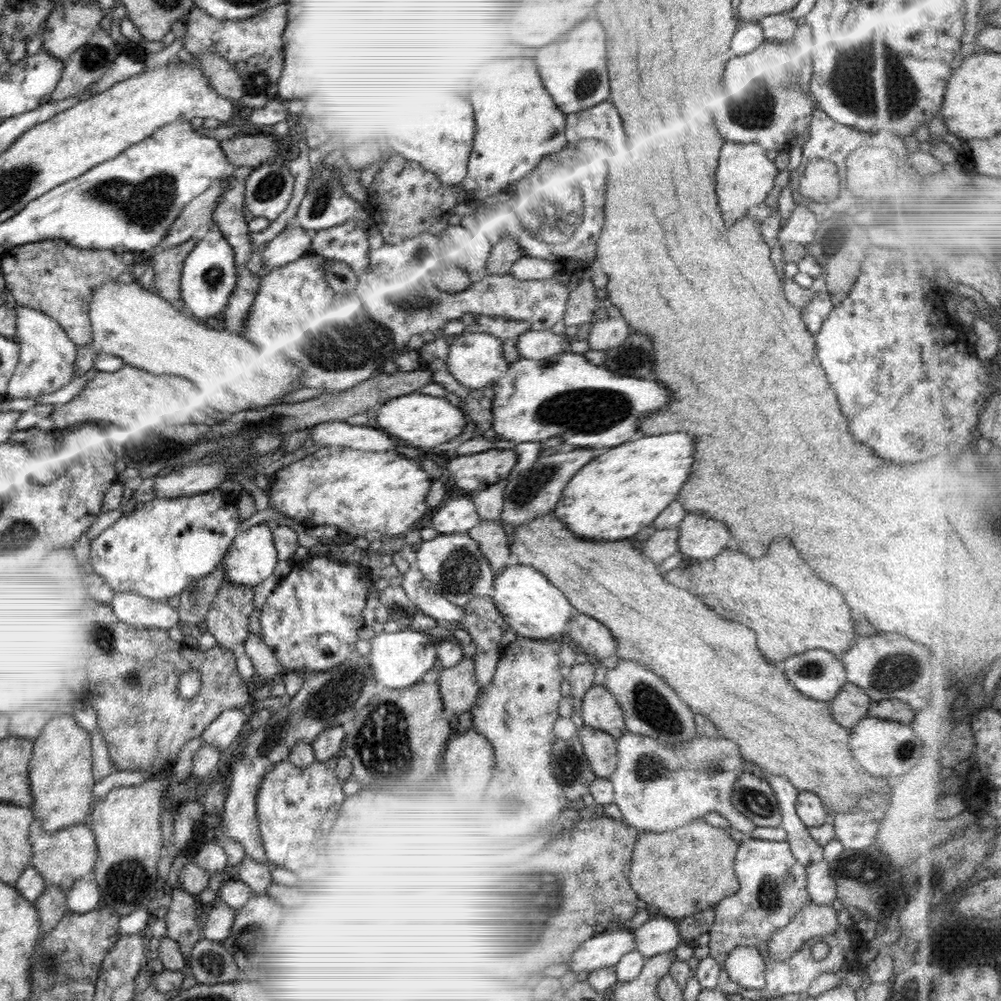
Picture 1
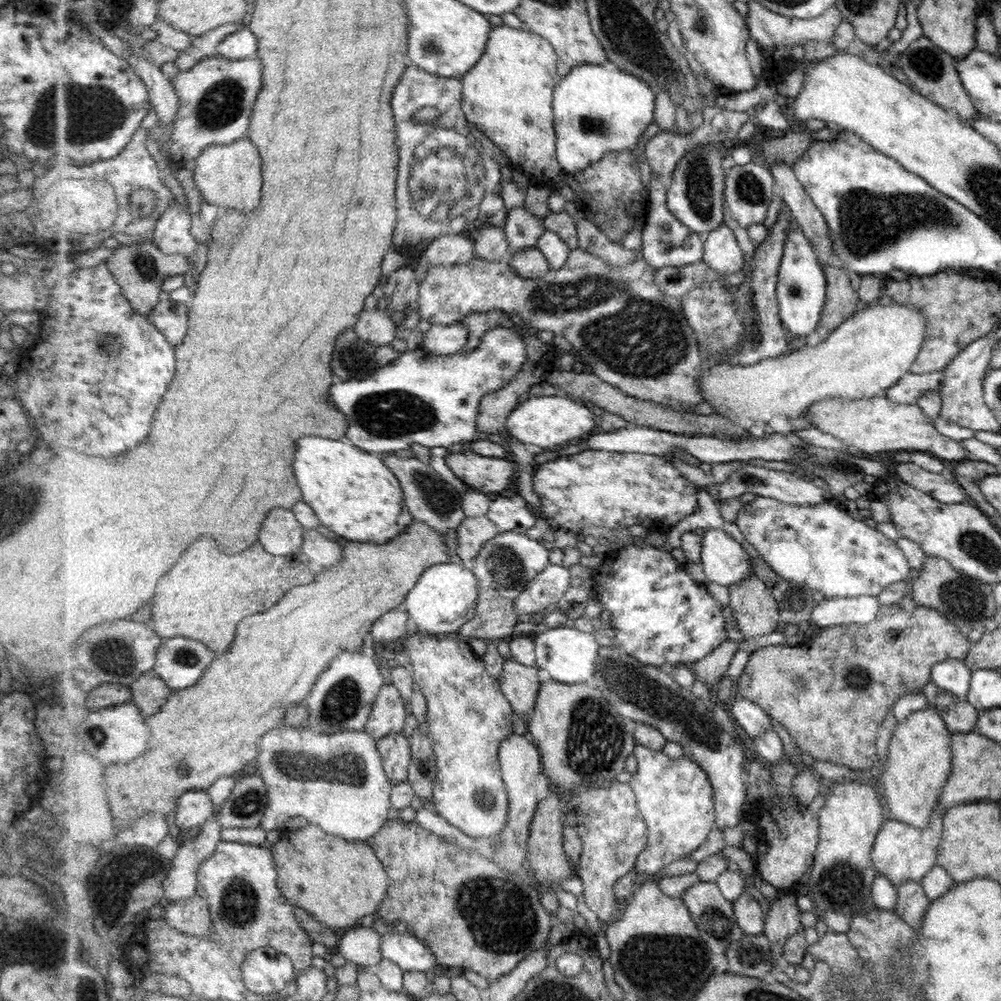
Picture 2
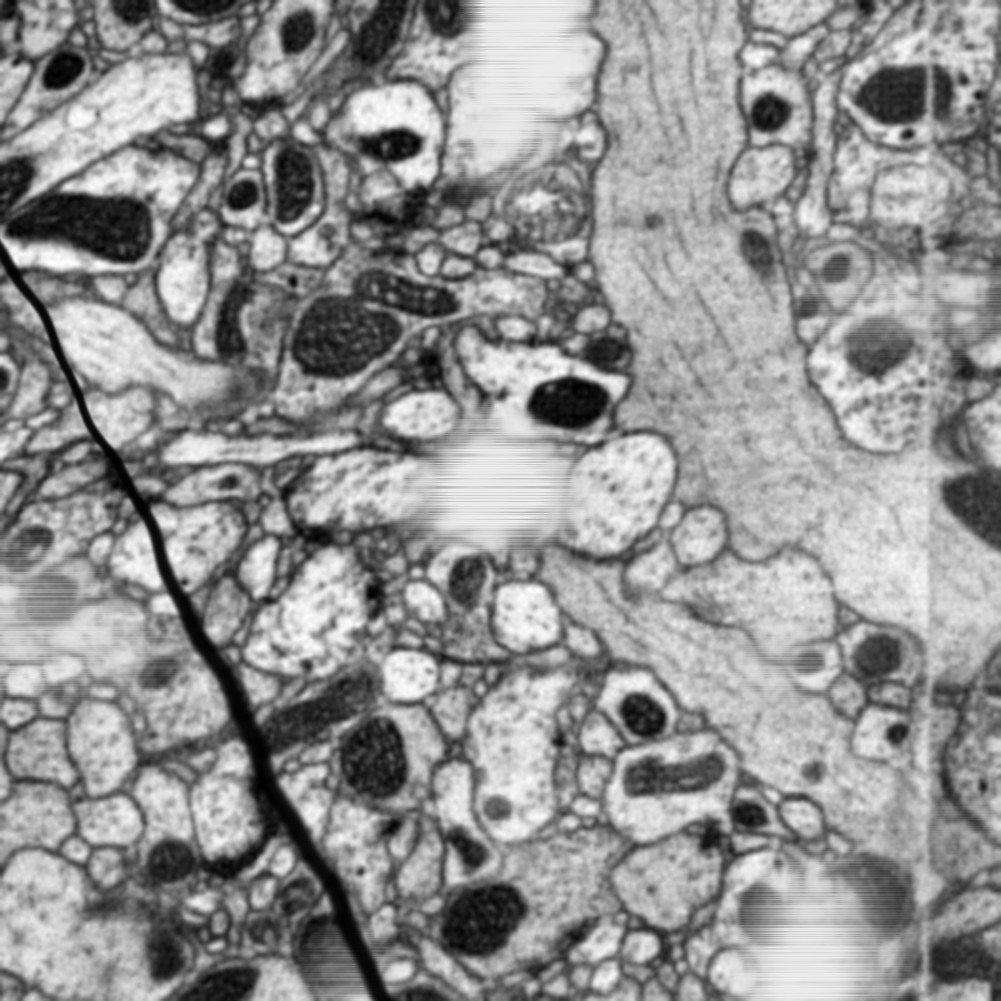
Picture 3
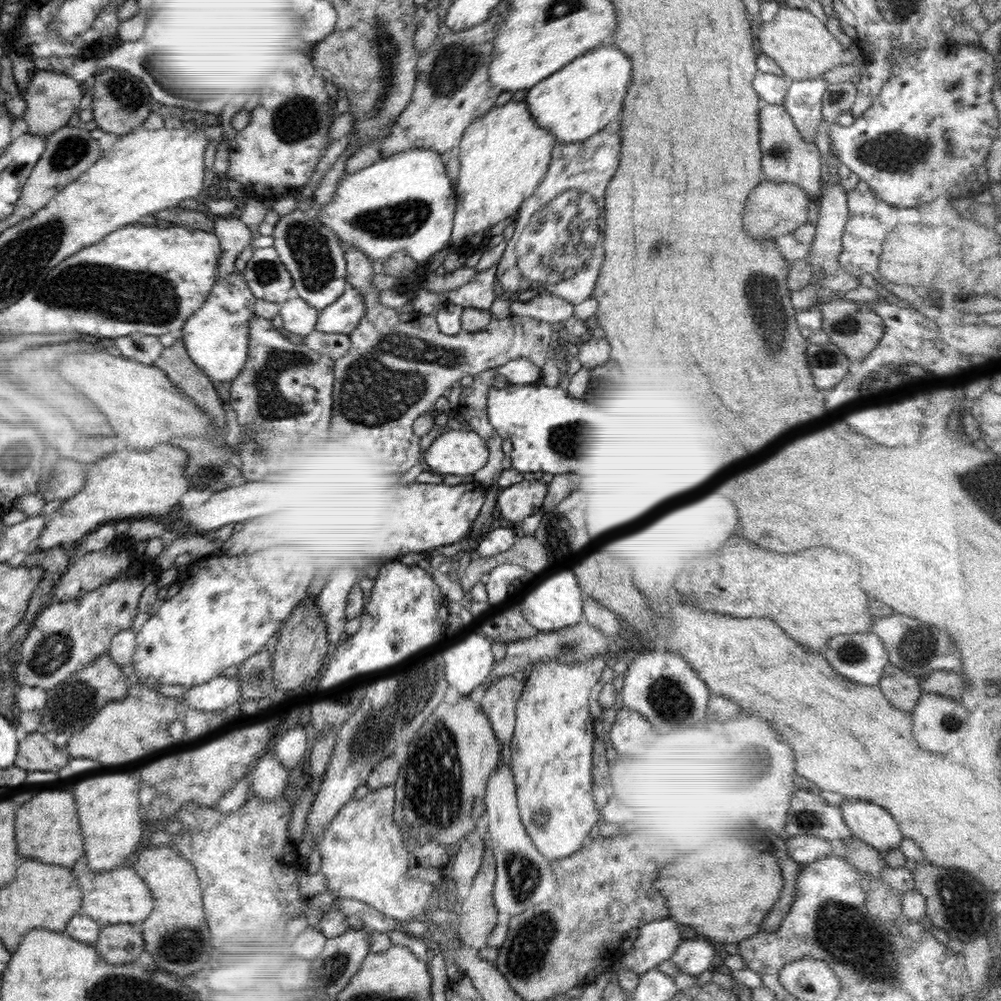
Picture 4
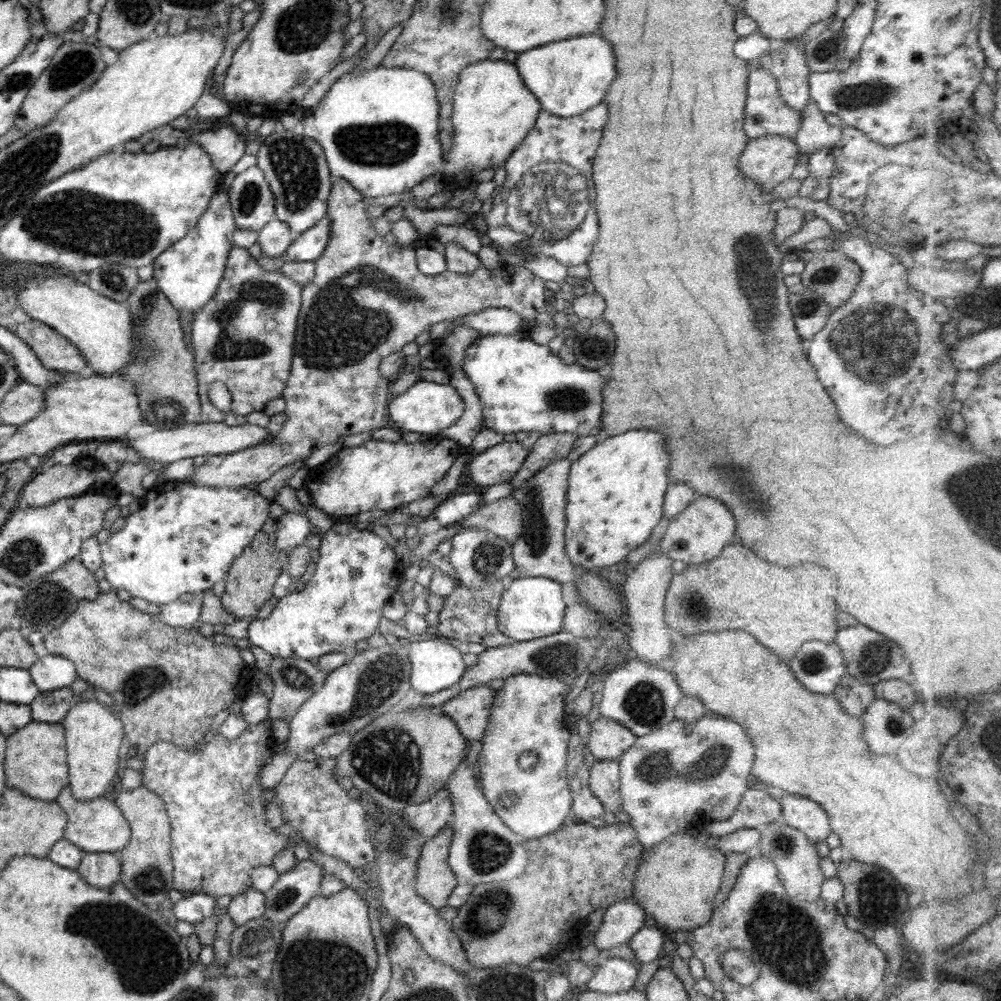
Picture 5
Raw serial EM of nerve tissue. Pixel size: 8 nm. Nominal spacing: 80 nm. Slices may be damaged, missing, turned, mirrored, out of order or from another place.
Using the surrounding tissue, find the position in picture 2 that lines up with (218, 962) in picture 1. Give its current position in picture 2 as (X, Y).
(750, 953)

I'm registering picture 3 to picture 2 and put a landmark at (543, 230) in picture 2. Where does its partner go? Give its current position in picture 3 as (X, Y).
(447, 240)

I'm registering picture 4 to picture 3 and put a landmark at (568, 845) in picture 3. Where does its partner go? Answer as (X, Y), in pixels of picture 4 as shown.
(606, 854)

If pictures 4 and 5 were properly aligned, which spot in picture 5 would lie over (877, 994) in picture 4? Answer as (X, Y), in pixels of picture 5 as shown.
(794, 980)

